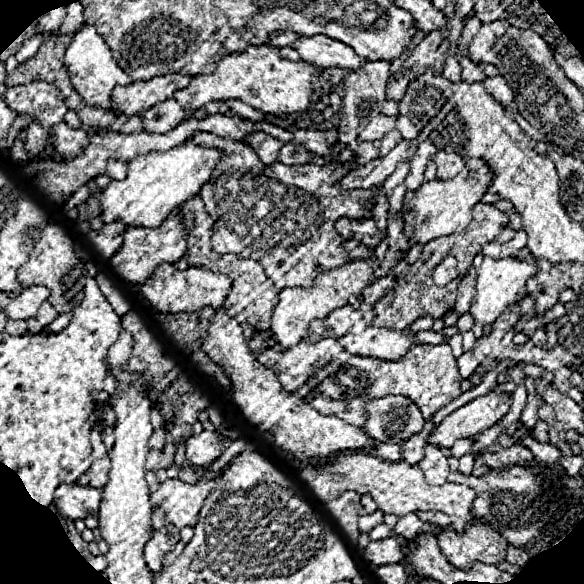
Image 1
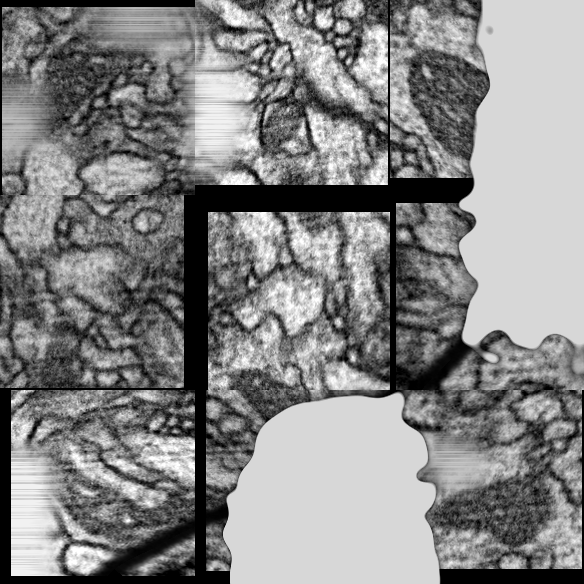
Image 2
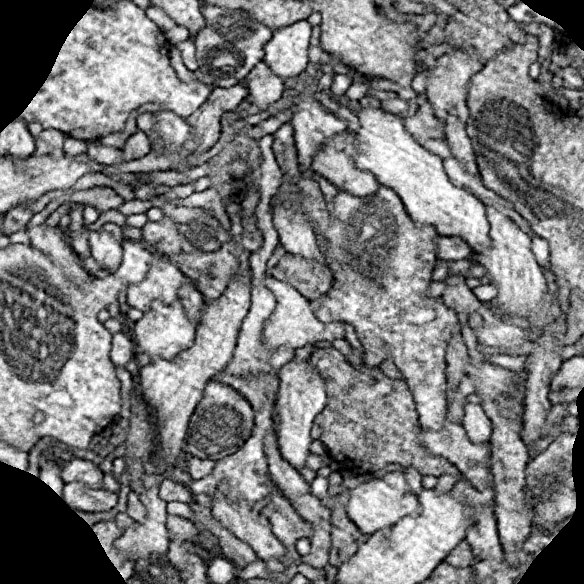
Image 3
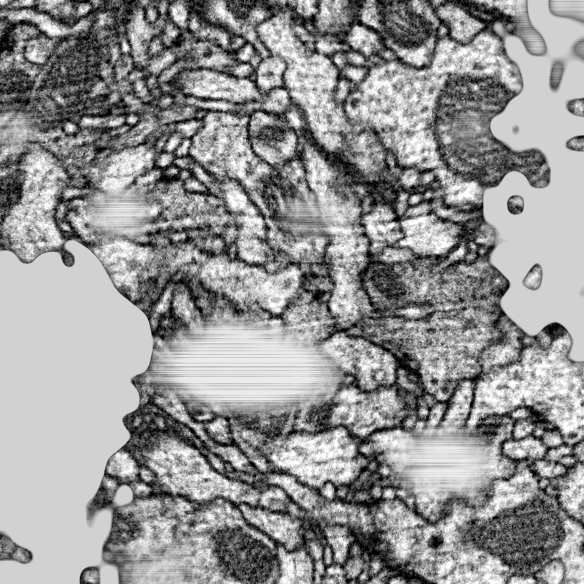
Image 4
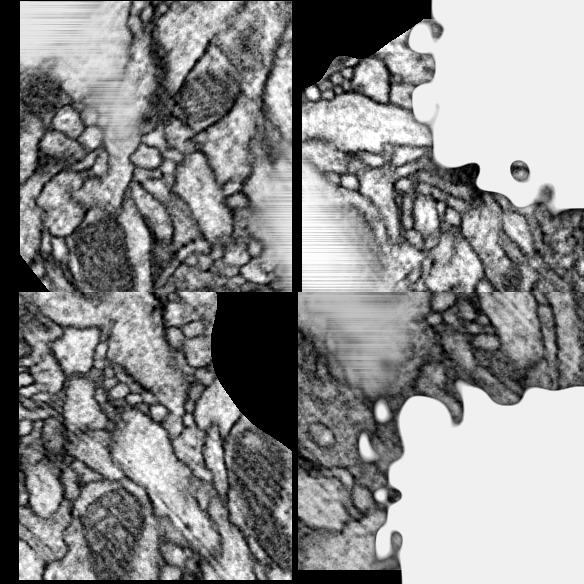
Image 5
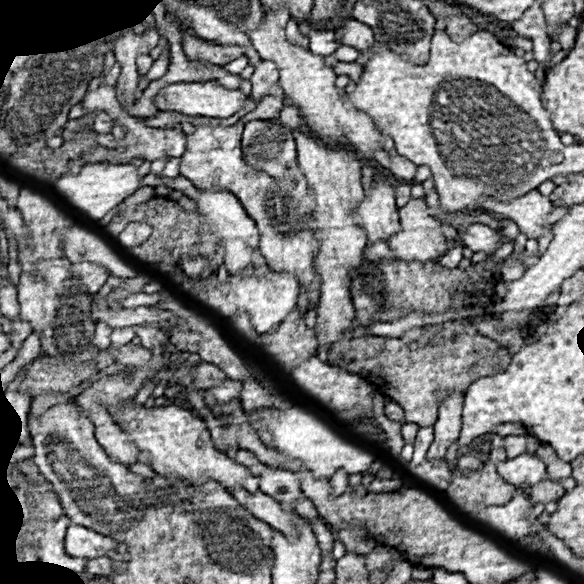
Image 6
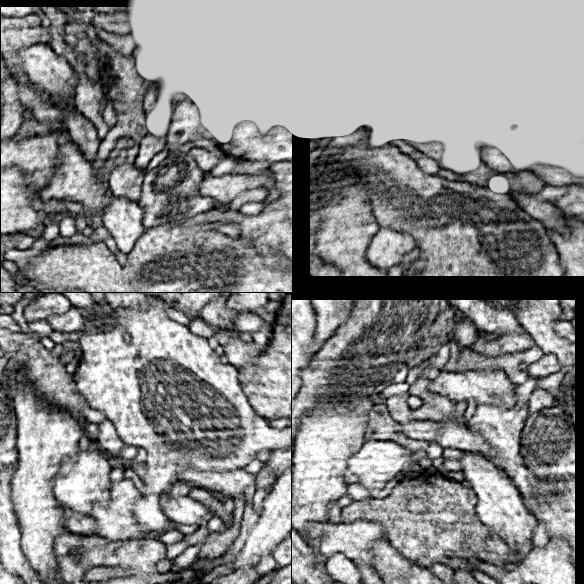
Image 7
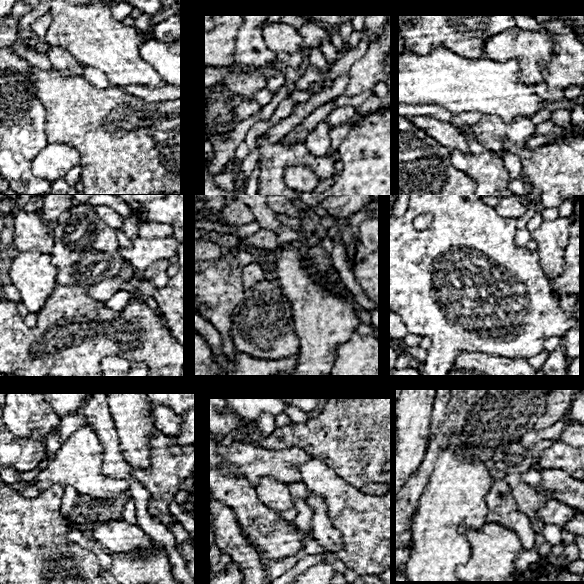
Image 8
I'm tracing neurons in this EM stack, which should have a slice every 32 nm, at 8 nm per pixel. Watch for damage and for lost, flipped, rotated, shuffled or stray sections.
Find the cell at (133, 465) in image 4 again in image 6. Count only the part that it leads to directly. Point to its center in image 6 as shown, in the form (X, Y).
(111, 436)

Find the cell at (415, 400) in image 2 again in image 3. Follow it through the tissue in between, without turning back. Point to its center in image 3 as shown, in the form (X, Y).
(266, 87)

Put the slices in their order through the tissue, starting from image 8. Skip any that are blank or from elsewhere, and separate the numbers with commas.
8, 3, 7, 5, 2, 6, 1, 4

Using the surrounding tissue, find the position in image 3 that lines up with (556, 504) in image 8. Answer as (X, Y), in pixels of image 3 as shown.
(299, 510)

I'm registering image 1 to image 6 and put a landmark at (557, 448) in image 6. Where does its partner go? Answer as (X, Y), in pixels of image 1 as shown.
(12, 338)

